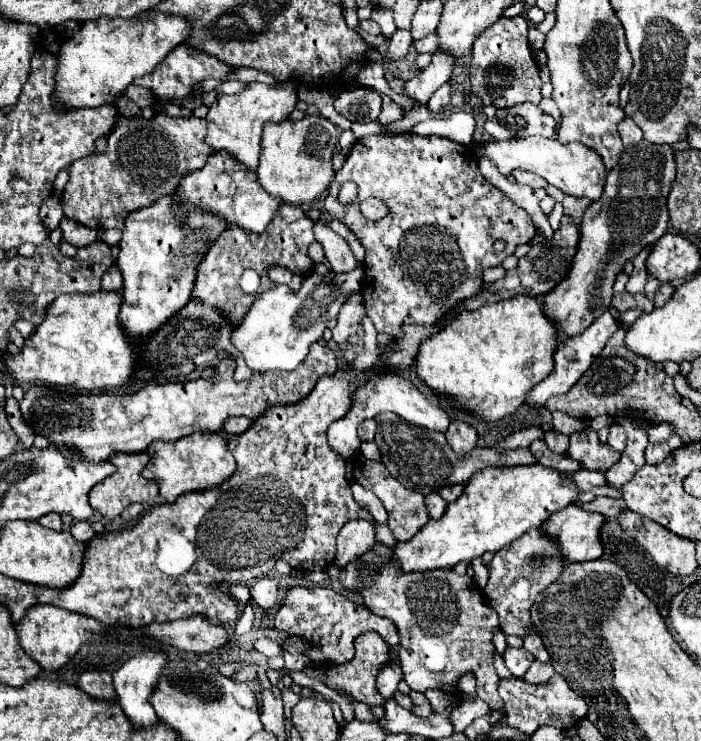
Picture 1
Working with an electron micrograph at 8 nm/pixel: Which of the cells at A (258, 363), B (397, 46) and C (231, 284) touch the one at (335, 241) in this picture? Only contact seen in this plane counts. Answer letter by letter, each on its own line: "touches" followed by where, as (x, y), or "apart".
A: touches (343, 272)
B: apart
C: touches (313, 231)

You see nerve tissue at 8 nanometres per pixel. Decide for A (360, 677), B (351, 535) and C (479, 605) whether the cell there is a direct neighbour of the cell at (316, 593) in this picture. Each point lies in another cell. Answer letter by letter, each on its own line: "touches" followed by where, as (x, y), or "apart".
A: touches (359, 635)
B: apart
C: touches (385, 617)

